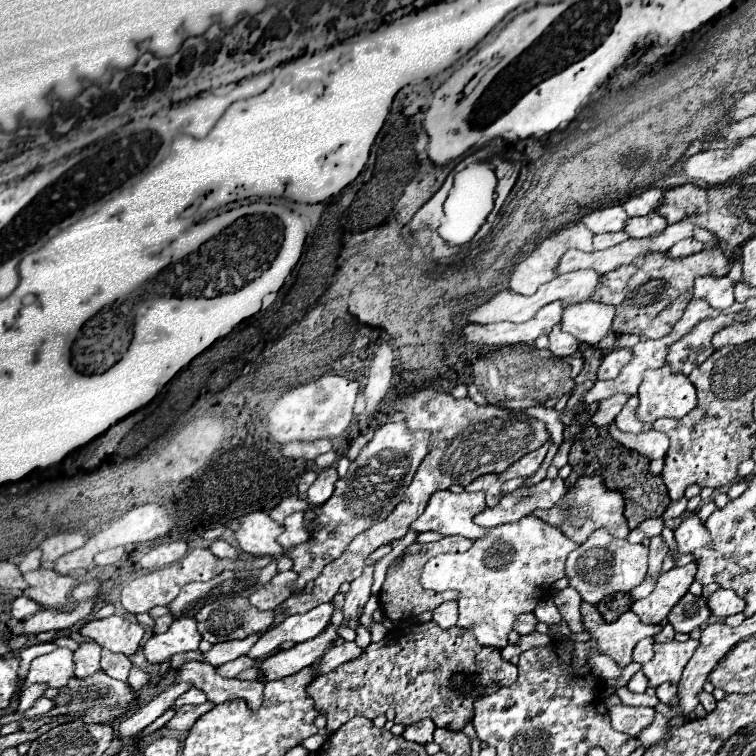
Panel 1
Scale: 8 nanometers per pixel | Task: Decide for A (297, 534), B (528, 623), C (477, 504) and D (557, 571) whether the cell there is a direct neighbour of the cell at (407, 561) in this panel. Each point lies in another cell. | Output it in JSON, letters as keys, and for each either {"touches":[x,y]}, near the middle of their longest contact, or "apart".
{"A":"apart","B":"apart","C":{"touches":[459,535]},"D":{"touches":[445,589]}}

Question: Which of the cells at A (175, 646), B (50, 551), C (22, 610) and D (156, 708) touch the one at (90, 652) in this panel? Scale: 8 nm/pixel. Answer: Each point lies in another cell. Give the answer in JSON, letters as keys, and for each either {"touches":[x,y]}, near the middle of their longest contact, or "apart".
{"A":"apart","B":"apart","C":"apart","D":"apart"}

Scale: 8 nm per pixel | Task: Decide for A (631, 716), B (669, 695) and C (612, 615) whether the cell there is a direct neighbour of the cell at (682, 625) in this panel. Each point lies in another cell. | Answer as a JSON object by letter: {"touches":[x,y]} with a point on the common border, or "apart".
{"A":"apart","B":"apart","C":"apart"}

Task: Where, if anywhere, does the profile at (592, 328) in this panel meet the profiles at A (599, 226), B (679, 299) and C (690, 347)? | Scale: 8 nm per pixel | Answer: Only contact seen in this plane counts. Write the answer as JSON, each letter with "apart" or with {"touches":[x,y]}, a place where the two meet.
{"A":"apart","B":{"touches":[614,311]},"C":"apart"}

